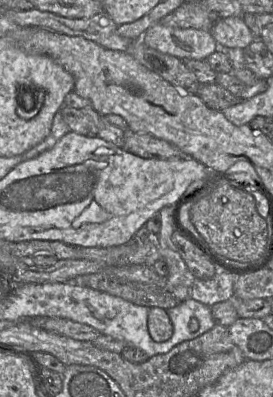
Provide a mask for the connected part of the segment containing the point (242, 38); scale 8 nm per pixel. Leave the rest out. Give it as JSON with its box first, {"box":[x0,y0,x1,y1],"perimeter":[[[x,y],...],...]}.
{"box":[210,16,255,49],"perimeter":[[[239,16],[217,18],[210,32],[222,49],[244,49],[255,40]]]}

